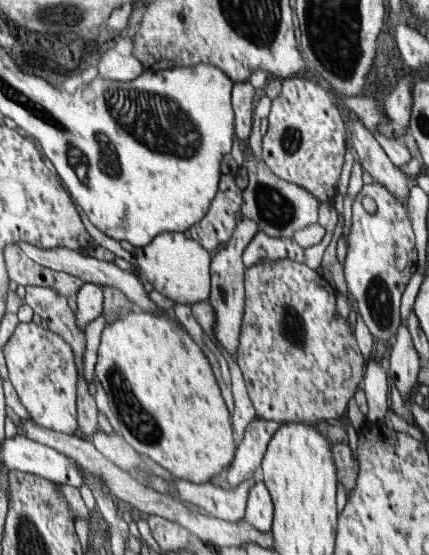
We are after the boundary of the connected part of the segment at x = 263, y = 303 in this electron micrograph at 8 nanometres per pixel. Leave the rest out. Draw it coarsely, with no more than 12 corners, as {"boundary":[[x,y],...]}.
{"boundary":[[246,268],[234,358],[252,410],[338,422],[362,356],[334,288]]}

